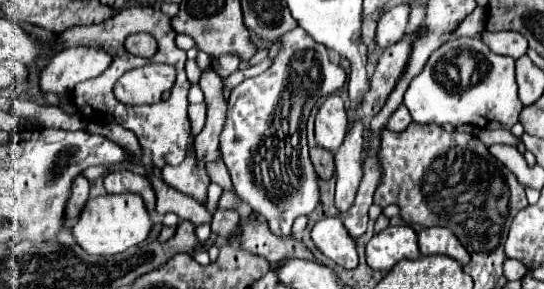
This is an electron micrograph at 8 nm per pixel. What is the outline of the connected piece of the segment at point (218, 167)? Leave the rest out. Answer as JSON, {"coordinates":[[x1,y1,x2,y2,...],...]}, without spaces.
{"coordinates":[[222,156,216,162,208,162,206,164,206,172,210,176,210,182,220,184,224,190,232,190,232,180,230,180,230,172,226,170,226,164,222,162]]}

